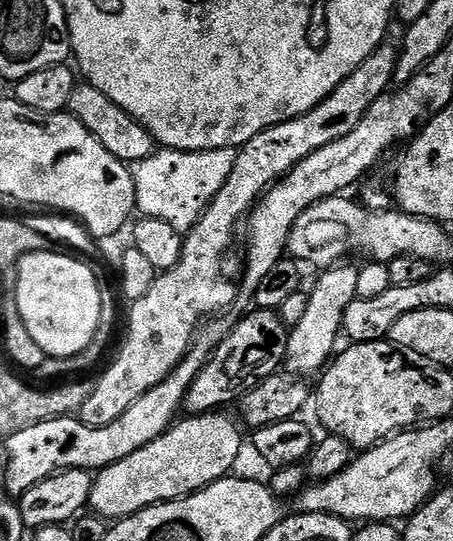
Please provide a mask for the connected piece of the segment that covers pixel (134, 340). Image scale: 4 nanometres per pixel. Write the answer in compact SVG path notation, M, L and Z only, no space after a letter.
M382 44L379 46L379 48L376 49L376 51L373 52L353 74L346 76L346 80L342 80L342 84L333 94L326 96L326 100L322 100L322 104L310 108L310 112L306 112L302 116L291 118L282 124L274 124L270 128L258 132L258 136L254 136L254 140L250 140L245 146L237 149L237 160L234 161L234 168L231 169L230 176L226 178L226 182L223 184L221 191L214 196L213 202L206 208L201 218L197 220L196 226L186 234L184 247L182 248L182 256L178 260L178 264L176 264L174 268L157 273L154 284L150 284L150 292L146 292L146 296L142 296L142 300L131 303L130 309L132 309L132 311L128 314L128 335L125 336L124 343L121 344L120 351L116 354L116 359L109 364L108 371L106 371L100 379L95 379L92 391L90 392L90 400L86 400L86 404L82 404L82 408L78 415L82 424L86 424L90 428L106 428L110 424L114 424L114 420L118 420L118 416L122 416L122 412L126 412L126 408L130 408L130 404L135 404L137 400L142 400L142 396L146 396L146 392L150 392L150 388L162 384L162 380L166 380L171 376L176 365L178 365L179 362L188 355L188 351L192 349L194 339L197 337L197 335L195 336L196 329L199 328L200 321L202 321L203 318L210 317L211 314L218 313L219 310L226 309L232 301L237 301L238 286L235 281L232 283L232 262L228 259L228 253L231 252L232 245L236 242L236 233L238 233L239 230L241 233L242 223L247 219L248 215L252 213L252 209L256 206L256 203L259 202L260 199L280 181L280 179L285 178L285 176L287 176L302 160L306 160L306 156L318 152L318 148L326 148L326 144L334 144L334 140L342 140L346 136L346 132L354 132L354 128L358 128L358 124L364 119L366 112L370 112L370 104L374 104L374 100L378 100L383 94L389 93L390 87L393 85L396 77L396 55L398 50L395 45L388 45L389 44Z

